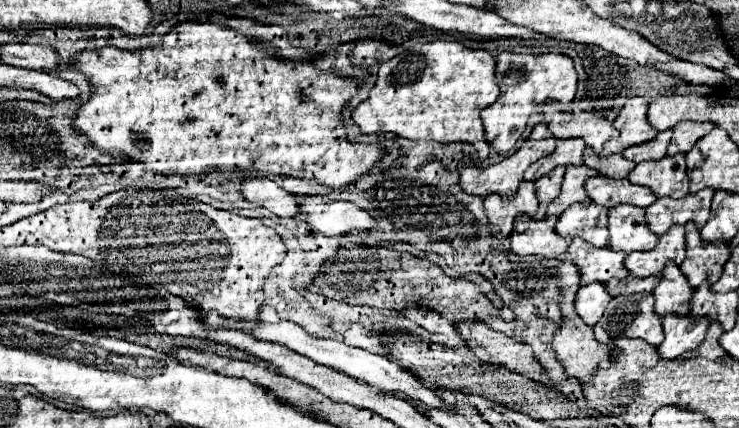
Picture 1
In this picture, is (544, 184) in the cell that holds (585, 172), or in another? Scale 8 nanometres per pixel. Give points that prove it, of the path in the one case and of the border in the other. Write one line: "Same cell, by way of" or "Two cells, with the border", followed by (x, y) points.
Two cells, with the border (547, 216), (548, 205), (555, 201), (556, 197), (561, 193), (566, 166)

